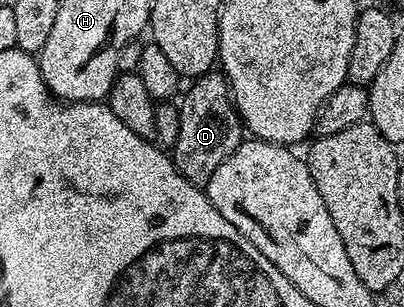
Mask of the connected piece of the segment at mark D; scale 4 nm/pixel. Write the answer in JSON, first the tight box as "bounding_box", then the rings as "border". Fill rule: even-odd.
{"bounding_box":[170,72,246,184],"border":[[[220,72],[201,74],[178,102],[180,123],[178,140],[170,148],[170,157],[176,163],[176,170],[186,176],[186,180],[197,184],[207,184],[214,168],[229,158],[240,143],[245,141],[246,131],[240,114],[232,102],[232,90],[228,79]]]}

